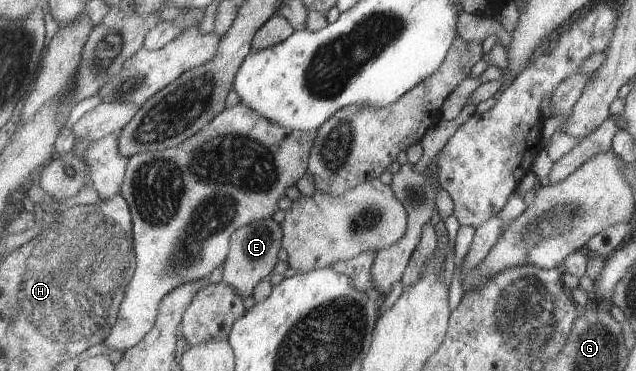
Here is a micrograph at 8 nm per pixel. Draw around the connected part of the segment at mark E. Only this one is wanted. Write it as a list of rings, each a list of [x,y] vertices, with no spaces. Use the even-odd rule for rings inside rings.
[[[265,219],[256,223],[251,223],[235,231],[231,237],[231,250],[228,259],[223,265],[222,283],[235,287],[236,291],[246,299],[252,295],[252,291],[258,287],[260,281],[270,280],[276,263],[278,263],[278,253],[283,247],[283,227],[281,223],[276,223],[274,219]]]

